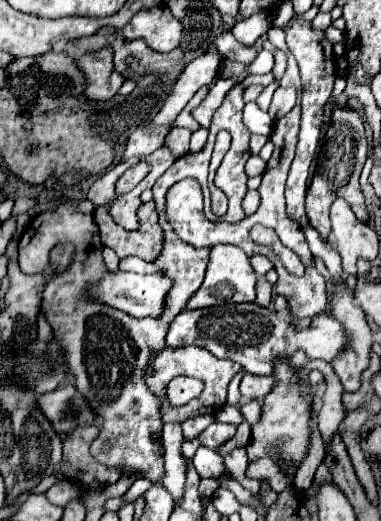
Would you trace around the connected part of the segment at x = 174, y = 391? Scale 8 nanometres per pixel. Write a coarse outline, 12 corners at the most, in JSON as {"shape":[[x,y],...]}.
{"shape":[[174,377],[168,383],[170,407],[200,395],[202,381]]}

